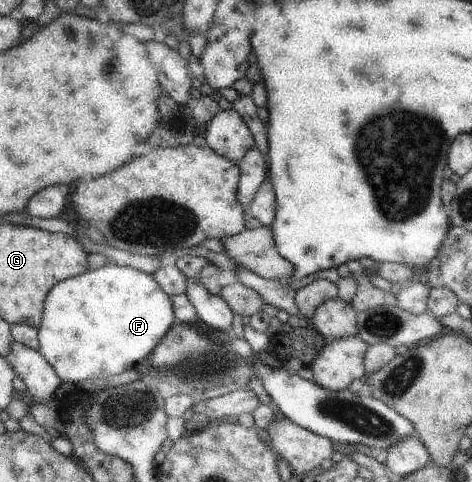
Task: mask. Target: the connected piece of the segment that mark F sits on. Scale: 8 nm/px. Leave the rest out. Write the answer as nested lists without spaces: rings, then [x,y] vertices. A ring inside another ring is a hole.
[[[114,261],[65,281],[60,281],[45,300],[42,325],[38,327],[38,352],[56,369],[64,383],[77,384],[84,379],[112,377],[135,369],[170,331],[176,321],[172,298],[156,283],[152,273],[117,265]]]

